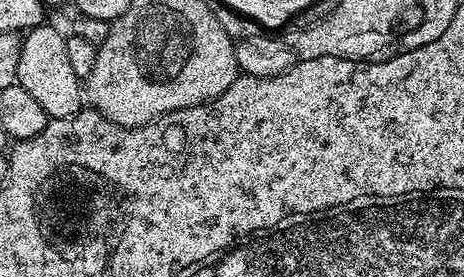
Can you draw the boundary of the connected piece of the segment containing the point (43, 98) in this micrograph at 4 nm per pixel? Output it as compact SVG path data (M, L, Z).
M50 23L37 25L23 36L16 84L24 87L24 91L44 107L47 118L71 117L84 108L84 85L76 71L72 71L66 37Z

